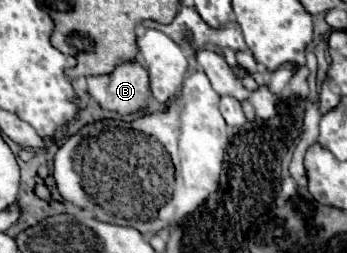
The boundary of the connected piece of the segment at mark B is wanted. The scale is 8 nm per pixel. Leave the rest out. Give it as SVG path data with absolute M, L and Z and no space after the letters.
M136 62L120 64L120 68L108 76L88 78L88 94L104 110L122 116L140 112L150 98L148 70Z

